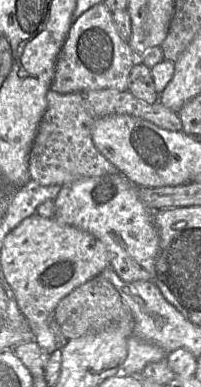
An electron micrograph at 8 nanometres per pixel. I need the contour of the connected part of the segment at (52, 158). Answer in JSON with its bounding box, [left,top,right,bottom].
[28,88,183,186]

